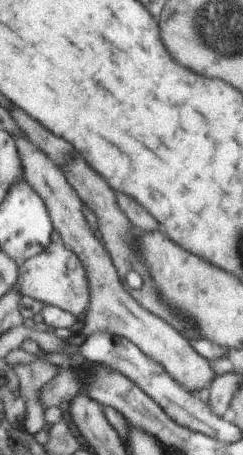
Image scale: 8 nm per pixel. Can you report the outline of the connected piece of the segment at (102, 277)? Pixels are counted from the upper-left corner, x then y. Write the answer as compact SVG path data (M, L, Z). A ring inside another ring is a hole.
M21 133L16 136L16 148L19 149L20 160L24 163L24 180L47 203L52 224L55 226L61 243L75 251L86 270L87 281L90 285L90 302L84 312L84 326L78 331L84 336L93 332L108 332L114 336L126 338L138 347L148 358L158 362L173 378L187 391L208 389L214 377L208 361L190 348L186 339L167 322L162 322L158 316L153 316L144 310L122 287L116 269L105 251L103 244L94 237L94 232L84 220L82 214L83 202L78 198L74 189L68 184L60 168L32 144Z

